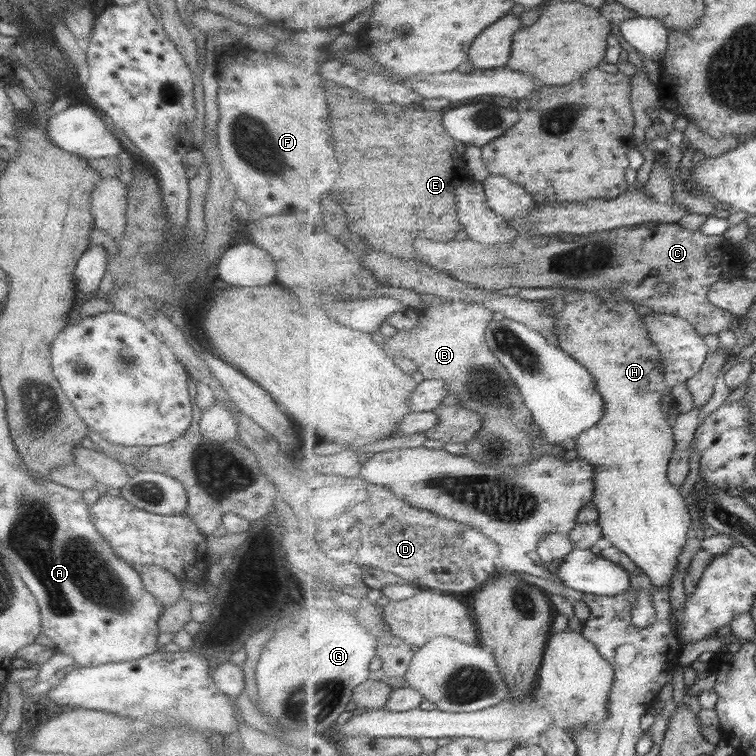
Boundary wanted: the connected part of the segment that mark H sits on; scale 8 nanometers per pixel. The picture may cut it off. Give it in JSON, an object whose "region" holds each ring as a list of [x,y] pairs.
{"region":[[[593,290],[572,292],[551,298],[547,309],[557,317],[555,326],[556,340],[559,347],[584,364],[596,378],[597,389],[605,400],[603,418],[583,434],[579,434],[571,444],[571,455],[589,461],[595,467],[595,496],[593,502],[599,512],[598,524],[604,532],[604,543],[624,552],[635,566],[644,571],[659,591],[669,587],[677,572],[679,556],[685,550],[690,533],[693,516],[687,506],[685,496],[678,486],[669,482],[667,468],[675,452],[675,438],[669,424],[669,413],[678,408],[673,388],[666,382],[666,368],[659,356],[657,346],[651,340],[641,315],[640,305],[619,296],[617,292],[593,292]]]}

